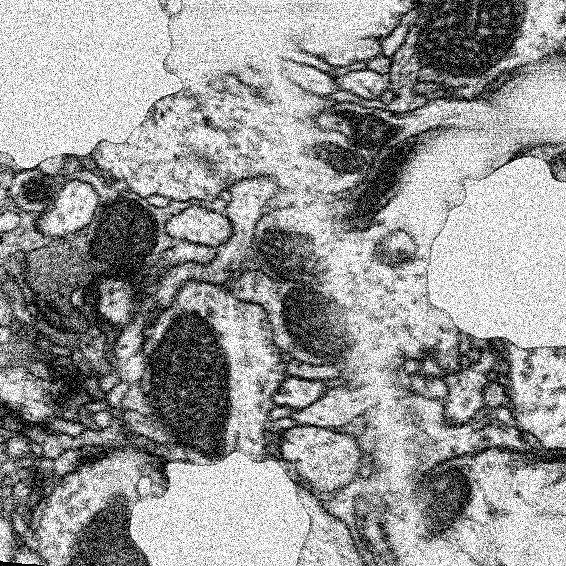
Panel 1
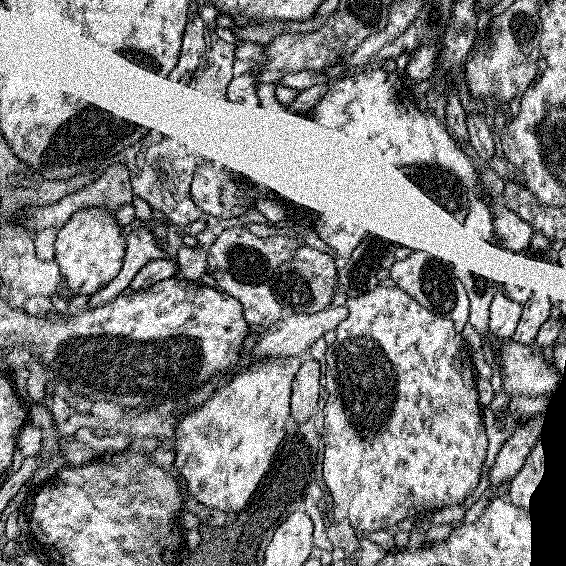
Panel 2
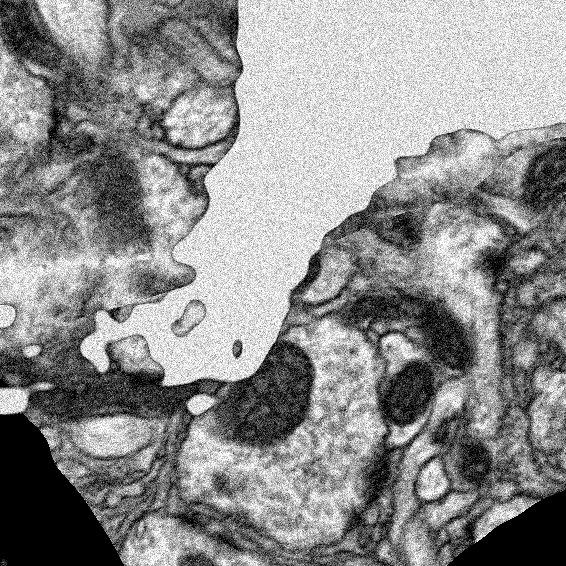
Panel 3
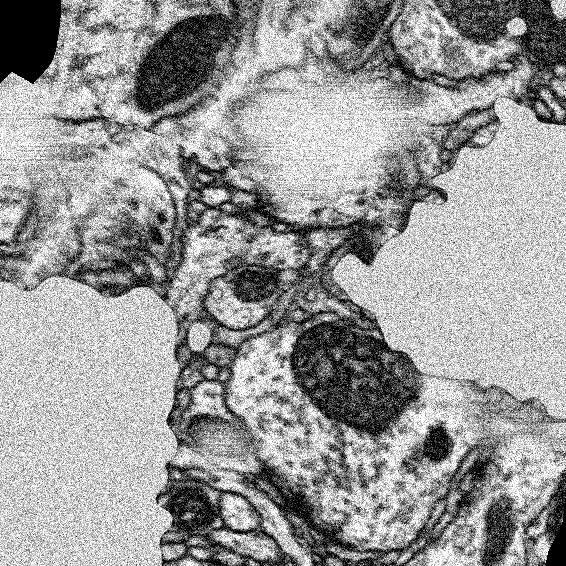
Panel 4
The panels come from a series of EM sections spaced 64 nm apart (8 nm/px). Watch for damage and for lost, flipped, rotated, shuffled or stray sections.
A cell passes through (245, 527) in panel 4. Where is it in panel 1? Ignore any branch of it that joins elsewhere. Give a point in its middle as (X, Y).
(319, 81)

